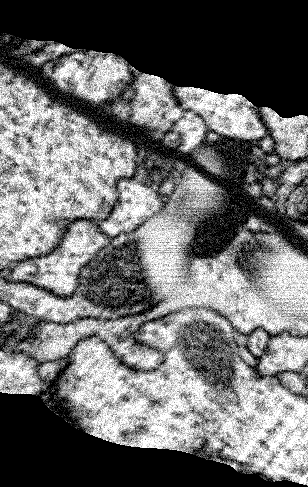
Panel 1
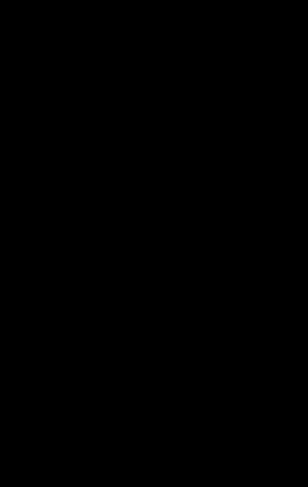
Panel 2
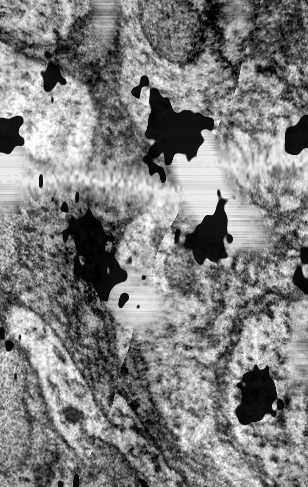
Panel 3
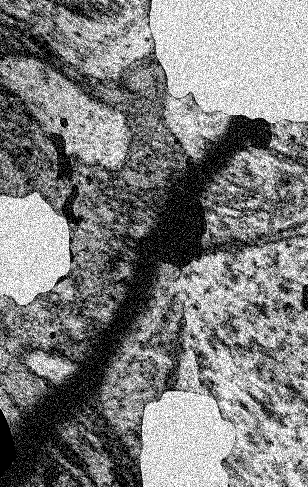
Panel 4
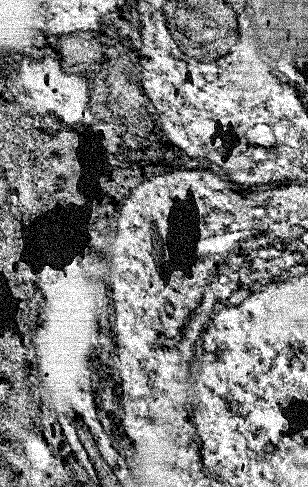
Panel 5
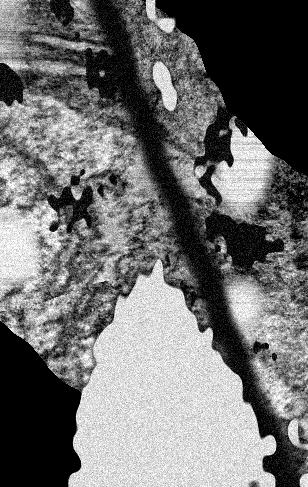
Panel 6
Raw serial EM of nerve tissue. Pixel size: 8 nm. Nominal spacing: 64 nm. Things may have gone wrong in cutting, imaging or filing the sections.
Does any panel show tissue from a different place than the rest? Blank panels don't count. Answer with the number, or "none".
1

